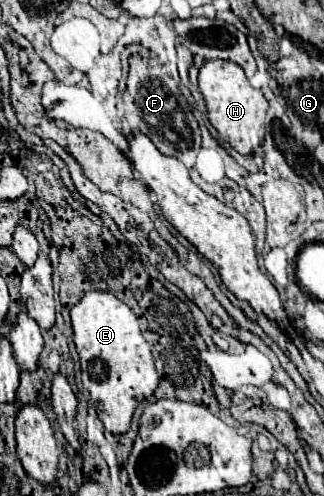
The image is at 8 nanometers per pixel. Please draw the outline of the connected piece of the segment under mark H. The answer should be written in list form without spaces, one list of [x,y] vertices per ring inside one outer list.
[[[222,60],[204,62],[198,74],[198,84],[208,108],[210,124],[218,130],[218,134],[224,140],[228,140],[228,144],[236,152],[240,152],[242,156],[254,154],[254,150],[264,142],[264,134],[266,134],[264,118],[266,118],[268,102],[262,96],[262,92],[250,86],[244,70],[238,64],[222,62]]]

